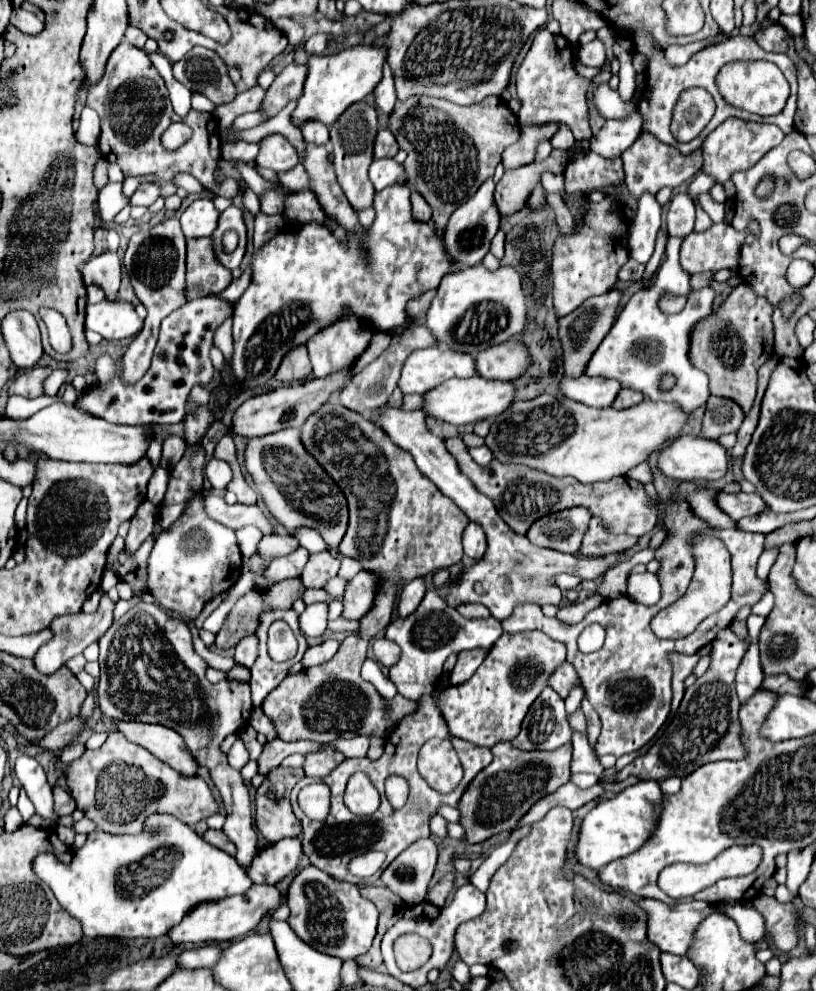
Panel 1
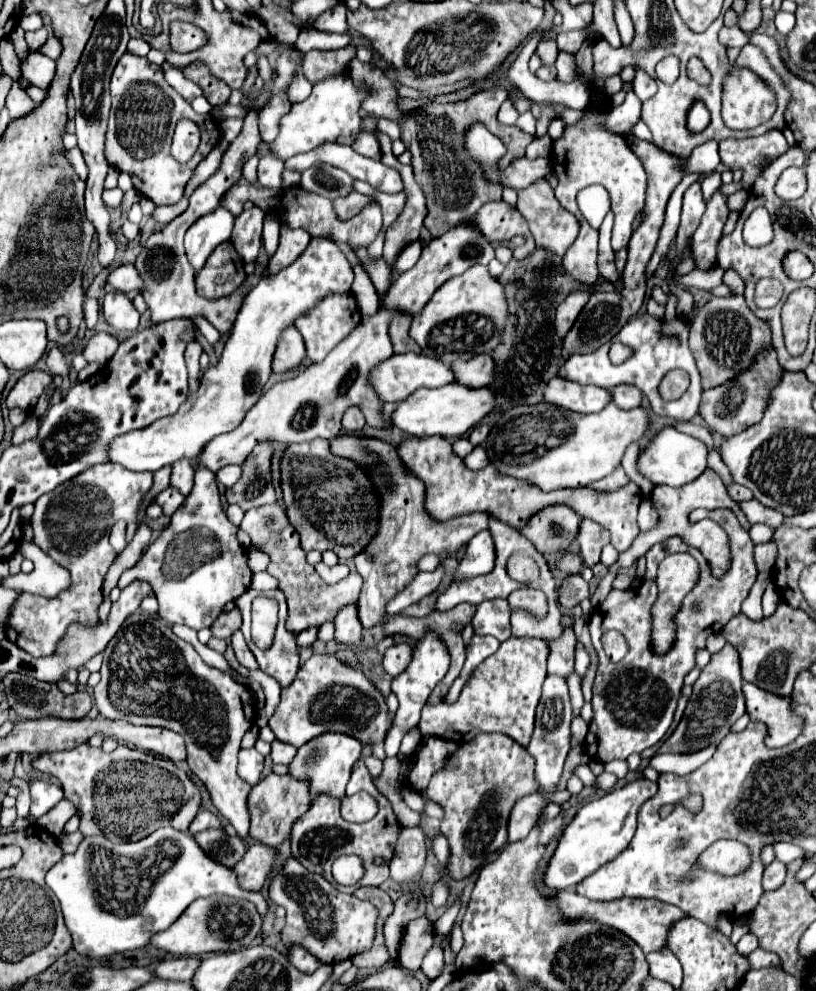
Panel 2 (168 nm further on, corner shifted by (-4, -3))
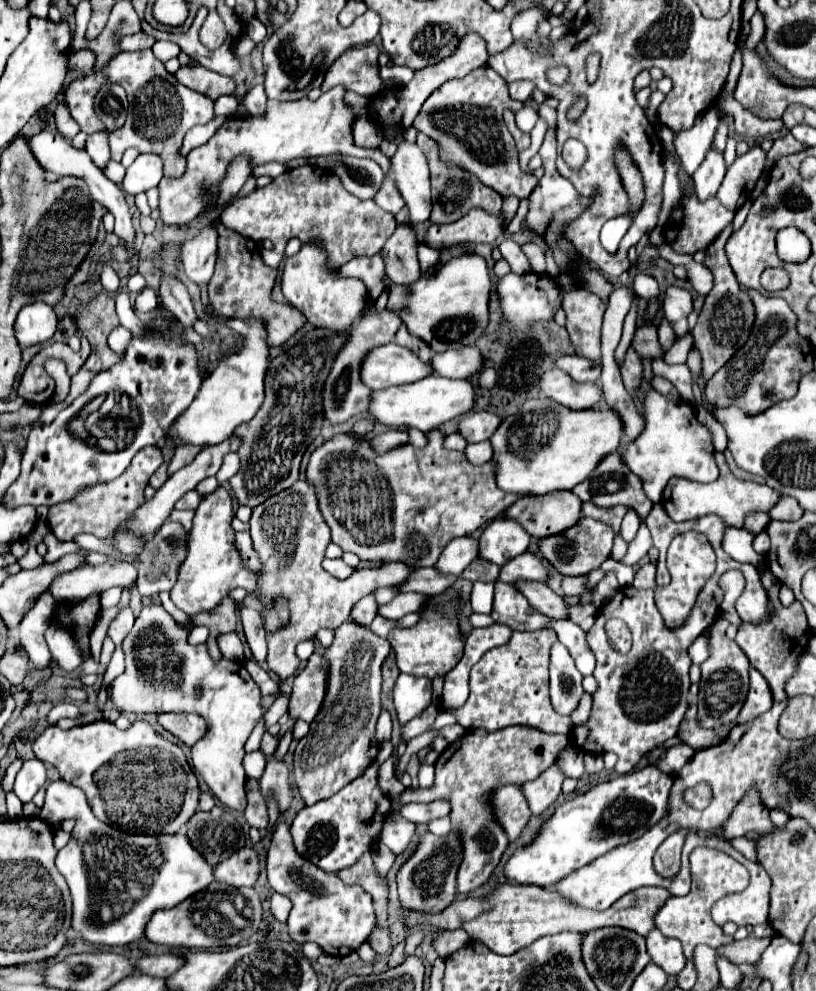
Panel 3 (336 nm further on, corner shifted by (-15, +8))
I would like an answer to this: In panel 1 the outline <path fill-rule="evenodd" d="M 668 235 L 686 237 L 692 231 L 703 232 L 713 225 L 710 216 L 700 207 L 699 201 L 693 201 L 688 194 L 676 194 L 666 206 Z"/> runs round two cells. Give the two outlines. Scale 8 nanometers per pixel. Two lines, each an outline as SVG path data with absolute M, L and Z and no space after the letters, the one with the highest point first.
M676 194L666 206L668 235L686 237L694 231L695 201L688 194Z
M695 201L695 225L694 231L703 232L708 227L713 225L712 220L710 220L710 216L708 216L707 212L700 207L699 201Z

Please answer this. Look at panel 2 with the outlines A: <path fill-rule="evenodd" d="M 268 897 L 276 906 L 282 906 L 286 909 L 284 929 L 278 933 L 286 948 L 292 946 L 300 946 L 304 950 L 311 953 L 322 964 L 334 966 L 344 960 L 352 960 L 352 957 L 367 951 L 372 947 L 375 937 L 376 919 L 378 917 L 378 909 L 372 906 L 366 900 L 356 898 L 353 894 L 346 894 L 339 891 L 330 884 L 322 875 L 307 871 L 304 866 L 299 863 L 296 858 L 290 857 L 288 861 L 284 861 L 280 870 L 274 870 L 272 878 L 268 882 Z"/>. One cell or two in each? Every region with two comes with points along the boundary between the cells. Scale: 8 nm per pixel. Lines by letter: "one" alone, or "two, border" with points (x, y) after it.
A: one

